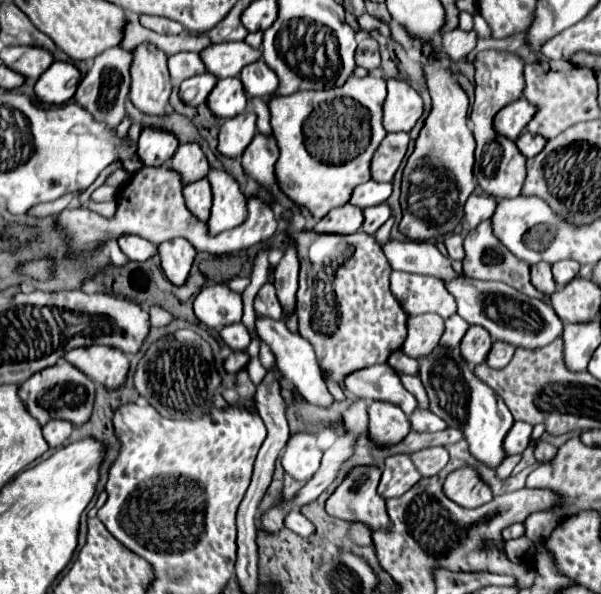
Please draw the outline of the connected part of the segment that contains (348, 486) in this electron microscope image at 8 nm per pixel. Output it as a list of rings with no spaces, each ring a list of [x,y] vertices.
[[[354,466],[348,476],[336,486],[336,490],[326,500],[326,512],[334,518],[342,520],[358,520],[368,524],[372,530],[386,528],[388,526],[388,514],[386,514],[386,502],[382,496],[378,496],[376,488],[380,482],[380,468],[376,466]]]

